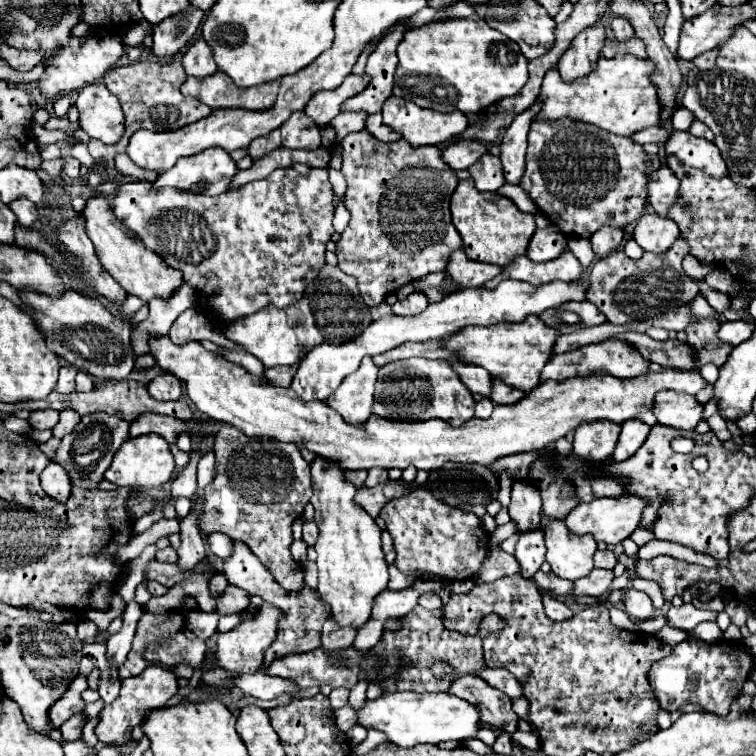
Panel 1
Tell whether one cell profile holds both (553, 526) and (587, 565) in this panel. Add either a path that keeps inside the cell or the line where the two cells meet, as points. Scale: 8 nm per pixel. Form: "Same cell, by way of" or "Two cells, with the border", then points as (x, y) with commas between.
Same cell, by way of (567, 547)

